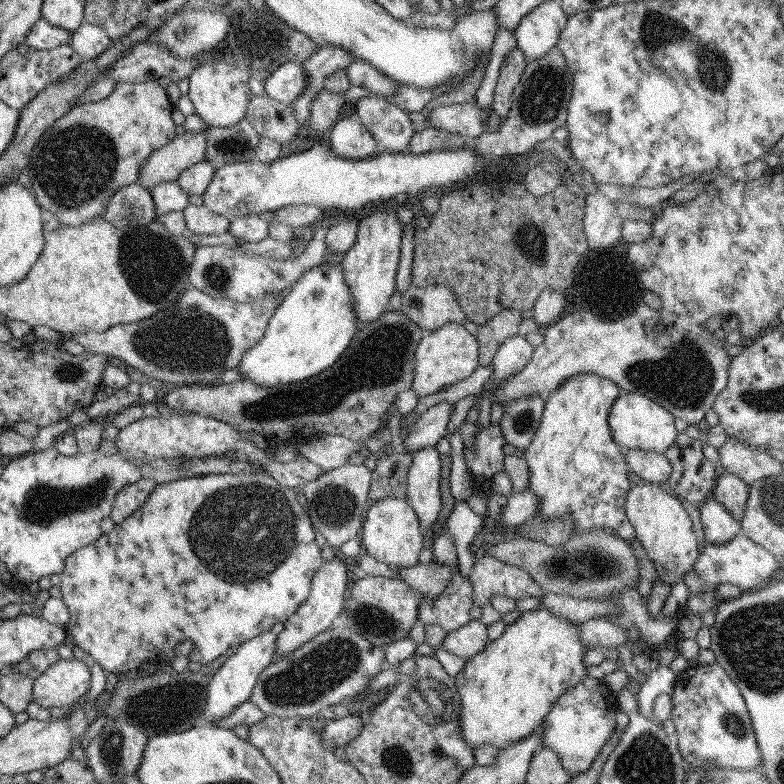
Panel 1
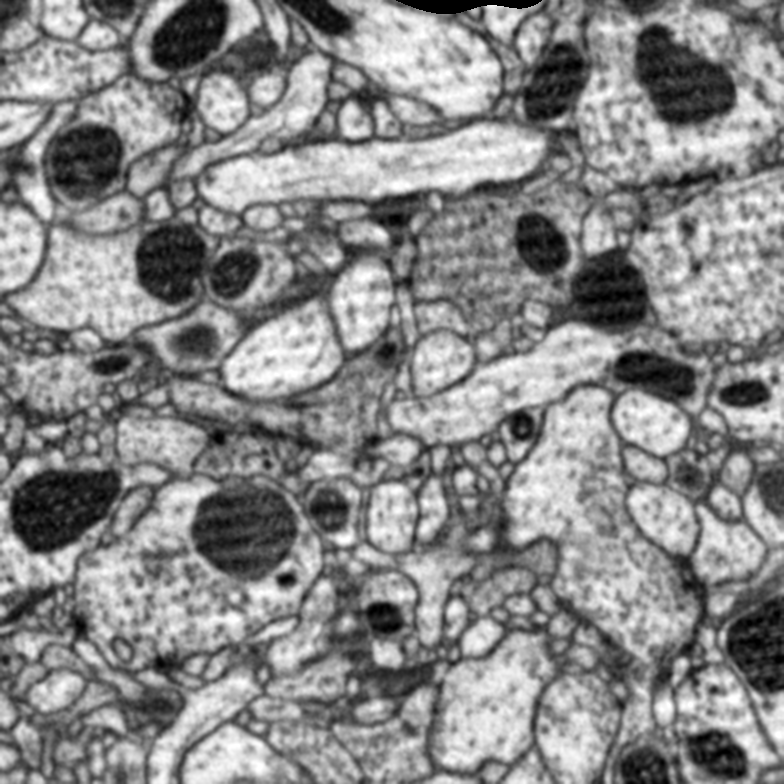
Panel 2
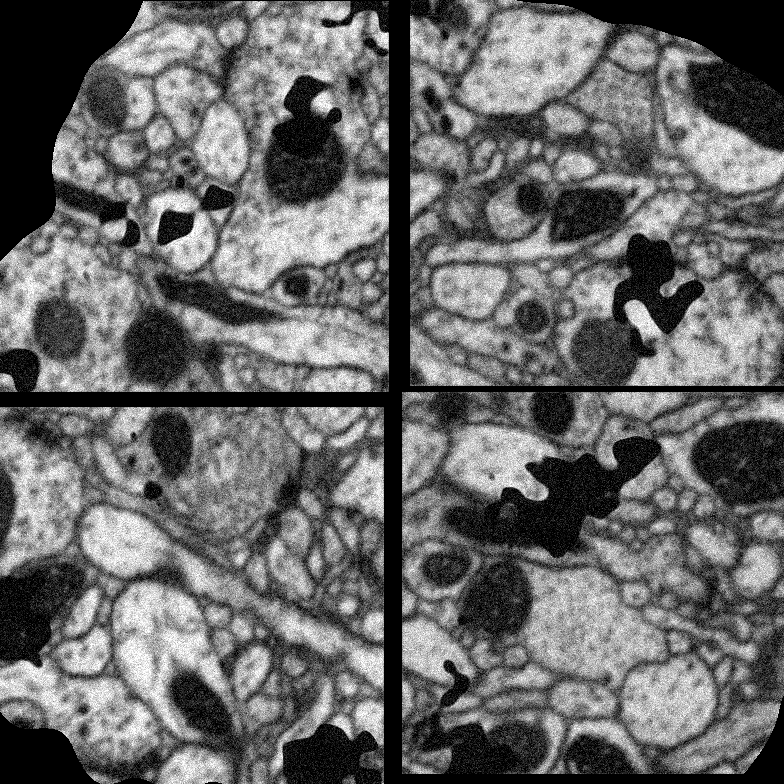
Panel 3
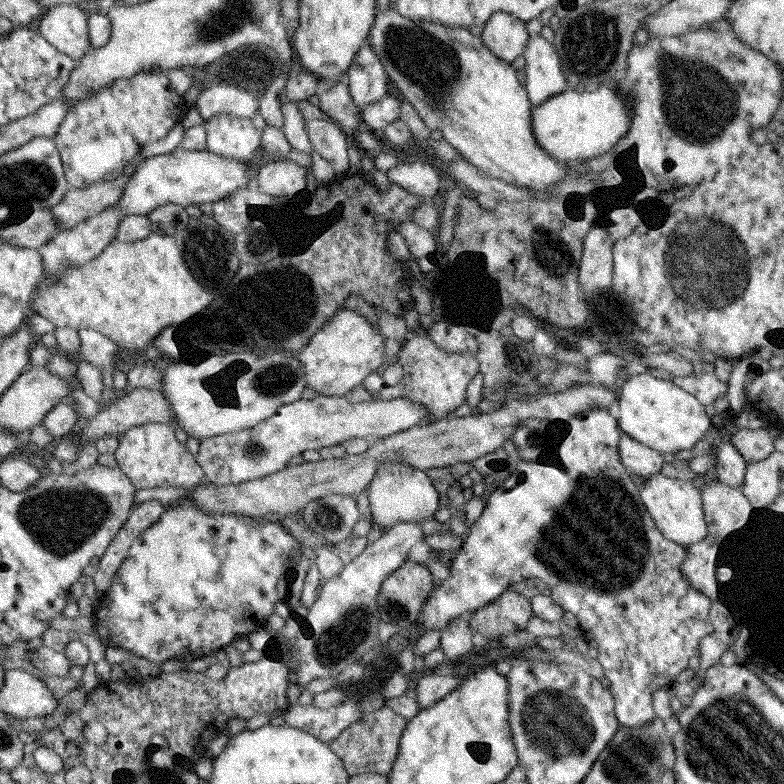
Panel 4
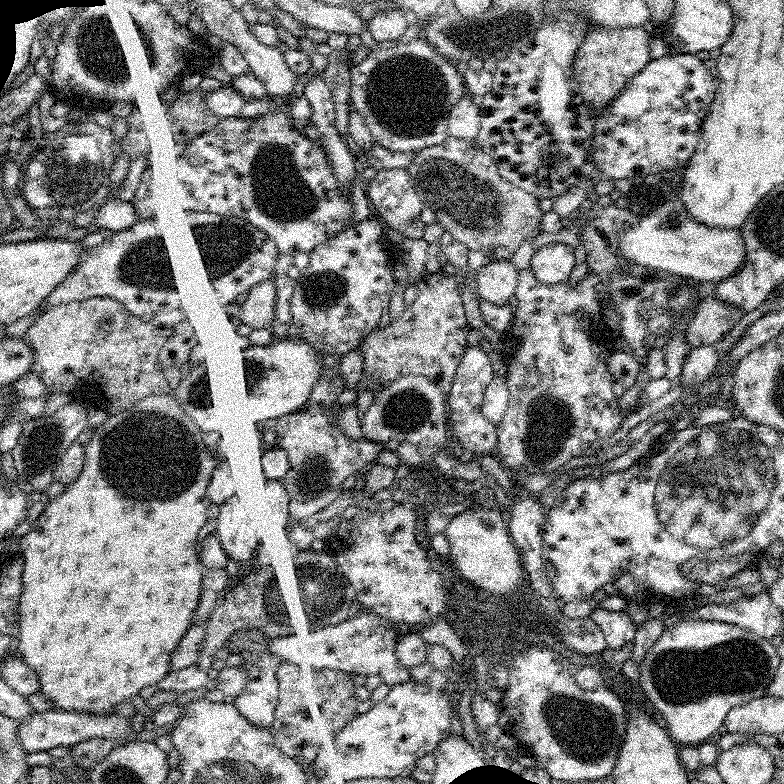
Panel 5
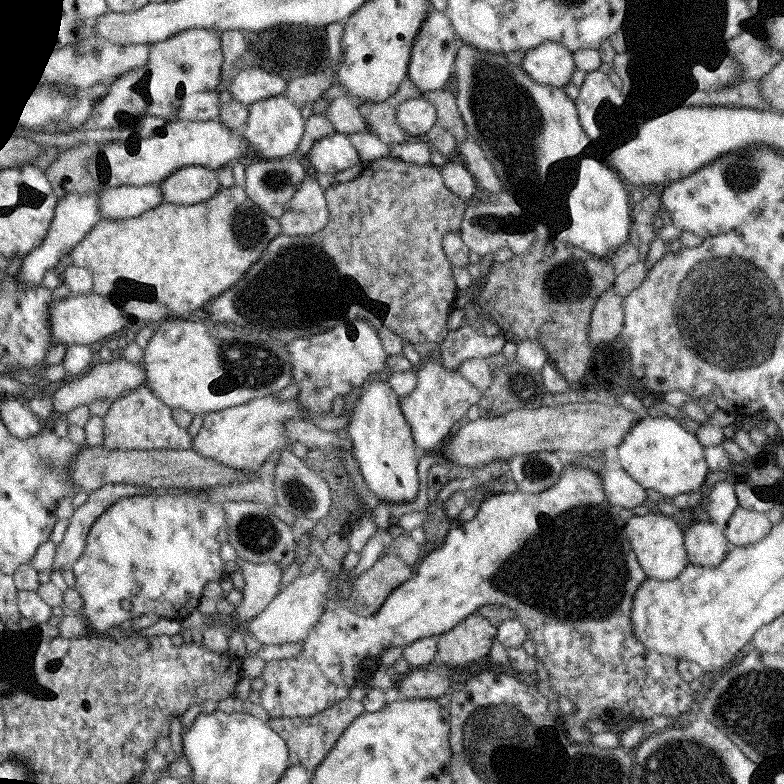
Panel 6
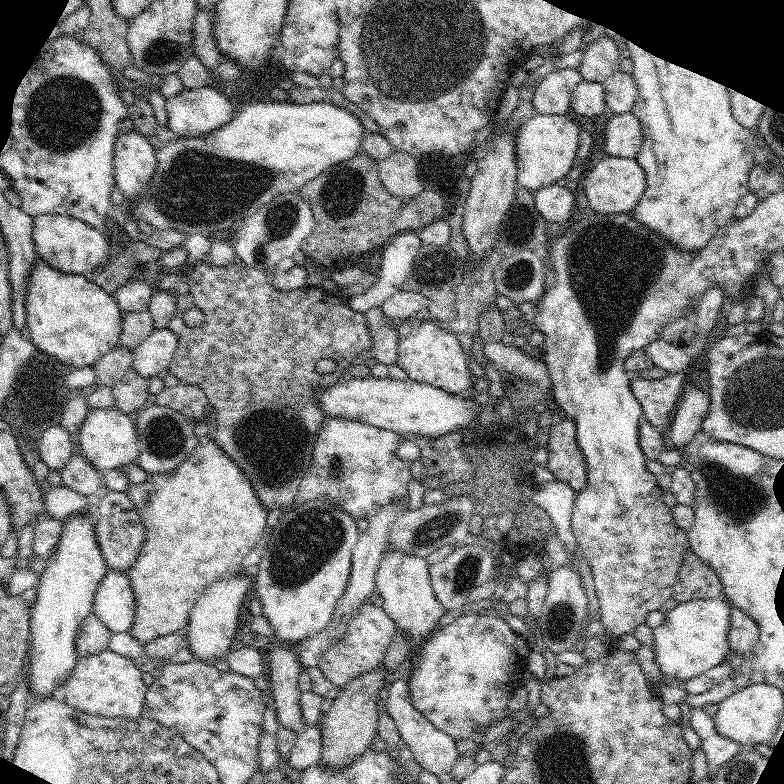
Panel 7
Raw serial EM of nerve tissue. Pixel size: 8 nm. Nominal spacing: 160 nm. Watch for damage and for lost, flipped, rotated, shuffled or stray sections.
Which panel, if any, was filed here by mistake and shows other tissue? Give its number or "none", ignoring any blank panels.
5

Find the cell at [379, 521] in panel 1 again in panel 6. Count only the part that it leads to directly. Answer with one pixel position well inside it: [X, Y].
[380, 435]

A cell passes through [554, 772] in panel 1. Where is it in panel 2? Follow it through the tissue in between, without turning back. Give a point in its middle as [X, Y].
[529, 776]

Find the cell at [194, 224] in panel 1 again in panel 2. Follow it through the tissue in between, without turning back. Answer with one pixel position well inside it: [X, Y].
[217, 223]

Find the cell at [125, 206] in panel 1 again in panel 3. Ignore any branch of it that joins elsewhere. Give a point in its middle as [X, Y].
[572, 698]

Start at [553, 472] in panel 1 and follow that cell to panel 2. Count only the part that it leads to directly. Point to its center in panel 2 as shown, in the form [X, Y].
[571, 488]

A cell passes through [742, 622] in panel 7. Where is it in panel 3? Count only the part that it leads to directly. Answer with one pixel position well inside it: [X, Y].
[638, 52]

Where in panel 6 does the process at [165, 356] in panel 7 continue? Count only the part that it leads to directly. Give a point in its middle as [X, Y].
[331, 155]

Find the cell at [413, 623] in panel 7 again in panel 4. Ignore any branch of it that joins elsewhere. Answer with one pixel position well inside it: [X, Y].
[325, 422]

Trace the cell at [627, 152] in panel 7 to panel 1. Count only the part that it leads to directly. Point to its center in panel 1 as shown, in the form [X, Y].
[742, 563]

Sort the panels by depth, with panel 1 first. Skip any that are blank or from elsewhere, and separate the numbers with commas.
1, 2, 3, 4, 6, 7

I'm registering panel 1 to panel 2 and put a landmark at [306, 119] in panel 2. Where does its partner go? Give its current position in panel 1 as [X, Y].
[306, 119]

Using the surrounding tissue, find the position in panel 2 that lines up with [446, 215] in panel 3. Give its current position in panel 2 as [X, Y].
[454, 555]

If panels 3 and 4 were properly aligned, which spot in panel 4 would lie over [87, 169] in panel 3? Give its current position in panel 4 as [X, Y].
[767, 417]

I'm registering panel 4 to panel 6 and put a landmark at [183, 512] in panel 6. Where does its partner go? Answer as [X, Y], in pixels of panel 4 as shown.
[205, 544]

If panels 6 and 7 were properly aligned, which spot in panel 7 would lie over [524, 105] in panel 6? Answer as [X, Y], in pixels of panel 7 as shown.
[161, 177]

